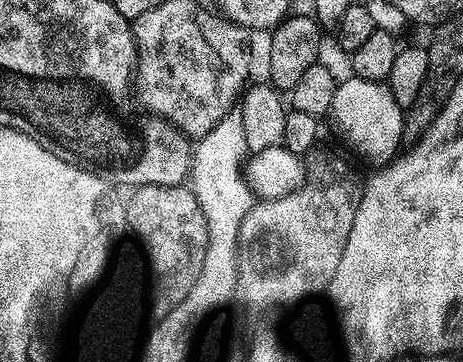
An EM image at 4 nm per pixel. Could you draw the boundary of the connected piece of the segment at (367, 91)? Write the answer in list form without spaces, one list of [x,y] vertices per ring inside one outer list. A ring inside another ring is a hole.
[[[347,76],[336,86],[331,102],[329,120],[346,139],[347,143],[366,160],[376,167],[385,166],[399,152],[400,139],[404,137],[404,109],[394,101],[388,85],[378,82],[366,82],[356,76]]]

